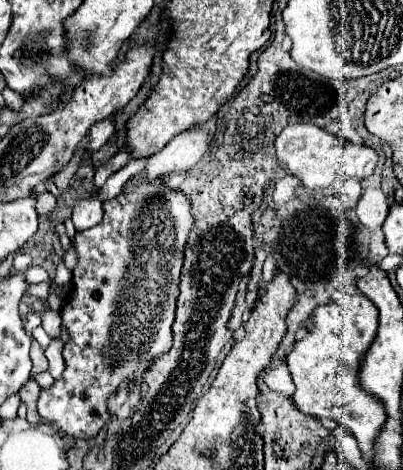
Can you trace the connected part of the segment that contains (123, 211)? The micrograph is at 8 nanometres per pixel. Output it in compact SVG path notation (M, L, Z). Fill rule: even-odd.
M163 177L135 183L117 199L107 201L103 211L105 215L99 225L75 235L79 267L73 269L73 287L61 307L61 325L69 331L69 343L63 347L65 371L61 379L55 379L49 389L41 391L37 401L41 419L73 439L97 437L101 427L109 421L109 395L117 393L123 381L127 383L127 389L131 389L137 381L143 381L143 375L153 361L171 349L171 325L175 321L181 265L185 259L189 231L195 225L189 197L171 189Z

